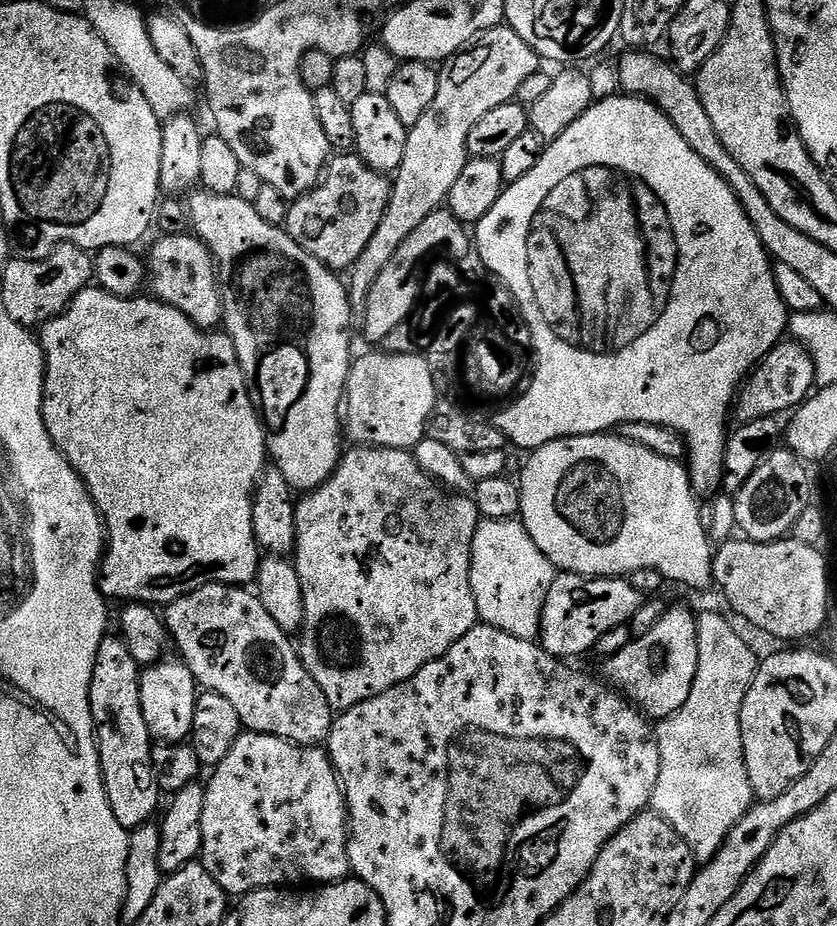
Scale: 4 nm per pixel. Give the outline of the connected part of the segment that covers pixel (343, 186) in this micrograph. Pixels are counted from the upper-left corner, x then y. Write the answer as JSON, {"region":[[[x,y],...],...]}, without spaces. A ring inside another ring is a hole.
{"region":[[[336,154],[325,164],[320,173],[320,181],[306,194],[288,205],[288,217],[283,222],[283,227],[298,242],[306,254],[318,258],[326,267],[333,270],[351,269],[357,258],[366,250],[368,240],[374,238],[374,230],[378,230],[378,222],[382,222],[382,214],[386,214],[386,206],[390,202],[392,193],[392,180],[383,172],[375,172],[368,168],[355,154]]]}

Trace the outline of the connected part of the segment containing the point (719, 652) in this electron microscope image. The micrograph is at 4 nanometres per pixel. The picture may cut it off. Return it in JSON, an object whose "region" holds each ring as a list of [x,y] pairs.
{"region":[[[720,612],[699,613],[696,616],[696,633],[698,634],[698,674],[694,678],[690,698],[686,698],[686,706],[682,706],[682,710],[678,710],[673,716],[668,716],[665,720],[659,721],[654,728],[656,741],[658,742],[658,754],[660,755],[660,769],[658,770],[658,786],[654,786],[650,808],[651,811],[657,812],[663,820],[670,822],[670,826],[674,826],[676,833],[690,846],[692,855],[696,857],[697,861],[707,862],[714,858],[714,854],[718,854],[718,850],[724,844],[730,830],[734,830],[734,826],[738,826],[738,822],[748,813],[749,808],[754,803],[750,778],[746,774],[746,766],[744,765],[740,715],[742,714],[742,702],[746,698],[746,690],[750,690],[750,682],[754,682],[756,677],[758,655],[756,656],[755,650],[740,637],[739,630]]]}

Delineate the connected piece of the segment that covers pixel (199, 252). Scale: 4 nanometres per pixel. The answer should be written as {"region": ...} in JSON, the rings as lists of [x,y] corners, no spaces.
{"region":[[[192,234],[161,235],[159,239],[149,250],[148,260],[146,256],[146,276],[152,279],[151,295],[186,314],[186,318],[193,320],[198,327],[205,330],[219,329],[224,318],[224,307],[220,305],[216,263],[208,248]]]}

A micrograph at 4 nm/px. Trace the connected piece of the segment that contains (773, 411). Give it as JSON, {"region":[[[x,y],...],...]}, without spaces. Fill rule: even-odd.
{"region":[[[785,339],[764,355],[743,385],[734,406],[735,417],[738,416],[739,423],[749,424],[767,416],[779,417],[779,412],[791,413],[813,395],[816,387],[816,371],[810,354],[795,340]]]}

